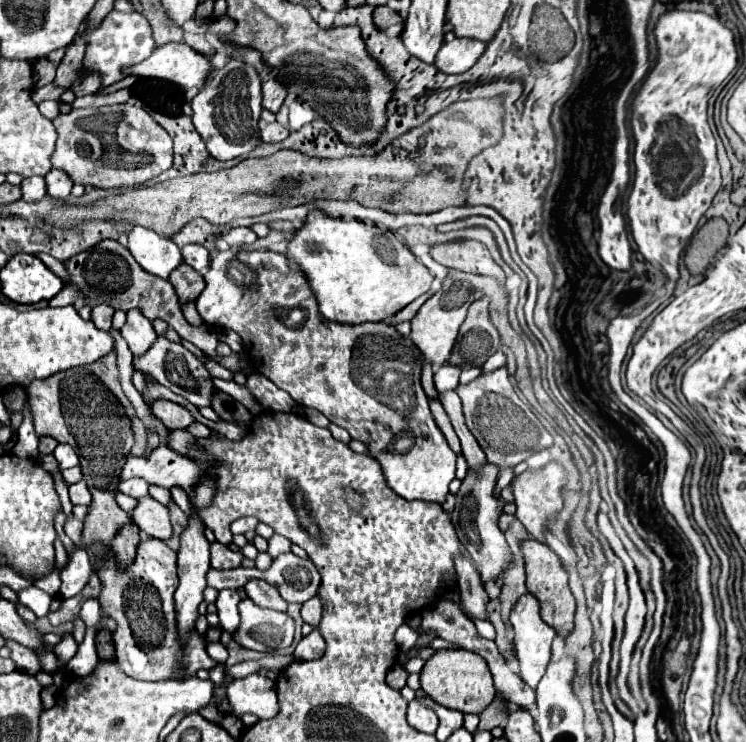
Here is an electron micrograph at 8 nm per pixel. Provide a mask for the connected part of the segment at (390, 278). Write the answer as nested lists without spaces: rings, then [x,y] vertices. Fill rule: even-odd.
[[[313,210],[285,252],[291,266],[299,266],[313,288],[319,312],[333,322],[385,322],[431,288],[433,276],[405,248],[393,232],[381,232],[359,220],[331,218]]]

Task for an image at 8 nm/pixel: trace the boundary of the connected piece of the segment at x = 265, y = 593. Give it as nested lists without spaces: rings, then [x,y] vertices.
[[[263,580],[247,582],[245,592],[247,592],[247,598],[251,598],[261,608],[273,608],[281,612],[287,610],[287,602],[279,596],[279,592],[271,584],[265,584]]]

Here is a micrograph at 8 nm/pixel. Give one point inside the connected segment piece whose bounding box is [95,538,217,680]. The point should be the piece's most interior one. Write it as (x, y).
(139, 597)

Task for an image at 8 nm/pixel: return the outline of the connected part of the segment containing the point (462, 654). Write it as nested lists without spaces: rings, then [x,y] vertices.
[[[437,650],[421,670],[421,688],[431,700],[463,714],[481,714],[497,694],[485,660],[467,650]]]

